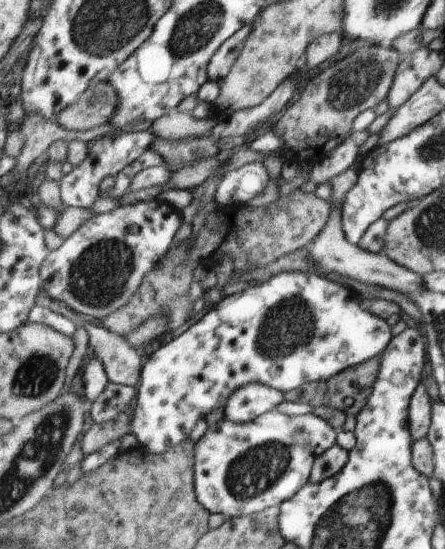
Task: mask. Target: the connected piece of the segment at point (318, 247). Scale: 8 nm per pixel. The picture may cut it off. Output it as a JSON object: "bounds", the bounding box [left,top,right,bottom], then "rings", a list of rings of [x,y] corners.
{"bounds":[308,165,428,298],"rings":[[[358,165],[350,166],[339,176],[333,177],[330,198],[332,201],[331,218],[323,229],[323,233],[318,235],[315,241],[308,247],[310,250],[309,255],[317,265],[320,265],[328,272],[336,272],[340,275],[351,277],[356,279],[356,281],[360,281],[360,283],[369,283],[370,285],[392,289],[392,291],[398,291],[398,293],[402,293],[402,295],[408,298],[428,292],[421,277],[415,272],[396,265],[382,253],[377,254],[366,251],[364,248],[358,247],[356,244],[350,243],[349,239],[346,239],[343,228],[343,203],[347,193],[356,185],[357,170]]]}

